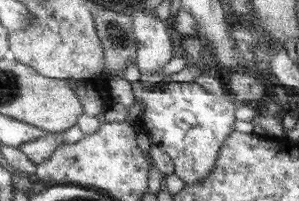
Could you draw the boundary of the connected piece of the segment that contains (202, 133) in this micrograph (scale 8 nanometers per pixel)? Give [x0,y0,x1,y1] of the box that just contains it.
[133,80,237,184]

